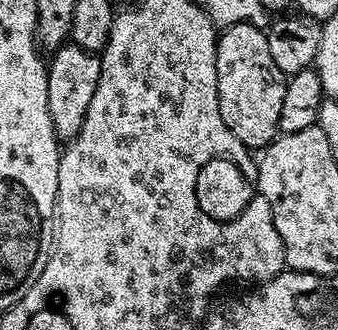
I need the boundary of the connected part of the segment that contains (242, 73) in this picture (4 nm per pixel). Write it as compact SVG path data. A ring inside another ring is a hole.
M241 23L226 27L217 37L219 114L223 114L227 130L231 130L231 134L250 150L264 150L277 139L279 110L283 110L287 79L271 59L265 33L265 28Z

